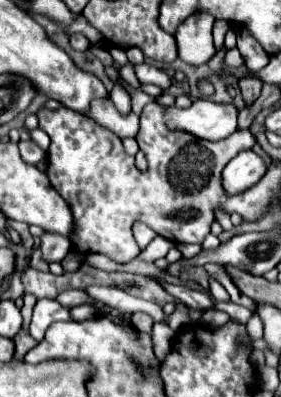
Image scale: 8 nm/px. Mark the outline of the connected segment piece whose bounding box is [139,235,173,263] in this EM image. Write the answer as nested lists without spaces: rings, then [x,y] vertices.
[[[155,237],[151,243],[149,243],[149,247],[145,249],[145,251],[141,251],[139,253],[139,259],[143,259],[143,261],[147,261],[147,263],[153,263],[155,259],[161,259],[161,257],[165,257],[167,255],[167,251],[173,247],[173,243],[169,241],[169,239],[165,239],[165,237]]]

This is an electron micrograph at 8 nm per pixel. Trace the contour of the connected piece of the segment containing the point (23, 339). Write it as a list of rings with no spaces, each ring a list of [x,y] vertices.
[[[21,329],[21,333],[17,333],[17,337],[15,337],[15,359],[23,359],[23,355],[29,349],[33,349],[35,345],[37,345],[37,341],[25,329]]]

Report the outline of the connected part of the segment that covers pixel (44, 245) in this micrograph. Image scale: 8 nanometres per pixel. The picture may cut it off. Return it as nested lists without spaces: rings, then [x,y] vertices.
[[[45,231],[45,233],[41,235],[41,253],[47,263],[61,261],[61,259],[69,253],[67,237],[61,237],[59,233],[49,233],[49,231]]]

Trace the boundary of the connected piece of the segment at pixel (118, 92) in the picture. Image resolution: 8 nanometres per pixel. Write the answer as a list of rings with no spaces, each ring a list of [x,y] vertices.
[[[115,85],[113,91],[109,93],[109,97],[113,99],[115,107],[117,107],[121,113],[129,113],[129,111],[131,111],[131,99],[129,99],[129,93],[127,93],[121,85]]]

